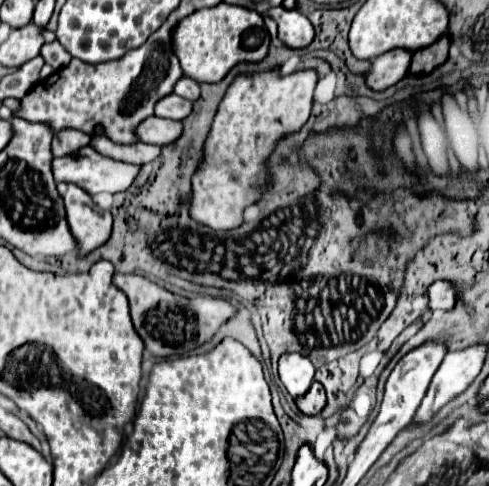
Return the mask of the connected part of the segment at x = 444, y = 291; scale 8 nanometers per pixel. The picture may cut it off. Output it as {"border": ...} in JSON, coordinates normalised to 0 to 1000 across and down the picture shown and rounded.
{"border":[[[890,580],[873,593],[877,638],[922,638],[930,626],[926,593],[914,580]]]}

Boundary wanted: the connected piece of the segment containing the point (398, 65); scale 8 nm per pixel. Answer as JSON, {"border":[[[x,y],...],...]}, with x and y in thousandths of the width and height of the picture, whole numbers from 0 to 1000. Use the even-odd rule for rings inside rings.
{"border":[[[816,99],[779,111],[759,128],[759,144],[746,156],[746,173],[767,189],[791,185],[832,152],[836,128],[840,128],[840,111]]]}

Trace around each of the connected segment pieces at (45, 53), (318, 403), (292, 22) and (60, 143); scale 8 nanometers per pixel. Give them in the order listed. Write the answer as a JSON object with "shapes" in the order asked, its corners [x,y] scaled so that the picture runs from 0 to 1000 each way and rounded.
{"shapes":[[[[117,82],[104,86],[104,91],[92,91],[92,95],[88,95],[88,103],[84,103],[84,119],[88,119],[92,132],[100,132],[108,144],[121,144],[121,140],[137,136],[141,123],[145,123],[141,107],[133,107],[133,99],[129,99]]],[[[640,786],[640,794],[632,798],[632,807],[620,811],[616,819],[607,819],[603,827],[607,827],[607,835],[611,835],[611,844],[616,844],[620,852],[644,856],[644,852],[652,852],[652,848],[661,844],[661,835],[665,835],[665,802],[661,802],[661,794],[656,794],[652,786]]],[[[571,12],[558,21],[546,21],[546,29],[558,33],[558,41],[571,49],[571,82],[583,95],[599,103],[616,103],[640,86],[644,78],[640,53],[616,25],[583,21],[579,12]]],[[[133,267],[133,276],[117,276],[117,284],[108,284],[108,317],[121,321],[141,321],[153,317],[157,309],[182,300],[186,284],[178,276],[153,272],[153,267]]]]}

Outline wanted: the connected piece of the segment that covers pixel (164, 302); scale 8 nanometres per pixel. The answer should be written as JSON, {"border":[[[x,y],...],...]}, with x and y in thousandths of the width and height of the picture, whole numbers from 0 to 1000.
{"border":[[[235,564],[231,584],[260,605],[272,671],[288,691],[297,720],[309,724],[313,733],[387,728],[399,716],[423,708],[444,687],[444,679],[485,646],[481,630],[460,613],[436,613],[436,609],[378,613],[280,564]]]}

